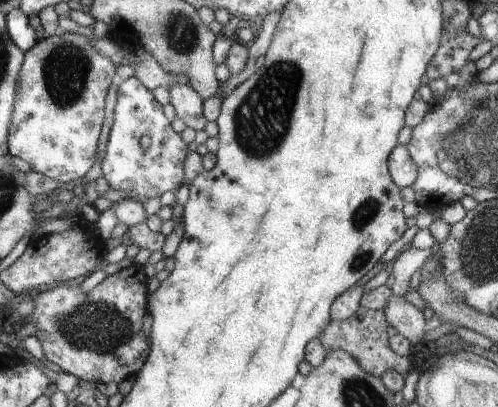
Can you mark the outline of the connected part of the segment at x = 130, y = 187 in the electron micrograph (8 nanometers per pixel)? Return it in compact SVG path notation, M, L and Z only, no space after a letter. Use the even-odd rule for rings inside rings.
M137 77L119 81L114 120L107 140L107 152L102 161L103 178L112 190L122 191L128 199L145 202L160 197L183 182L183 160L187 144L171 128L163 114L163 106L155 102L149 88Z

